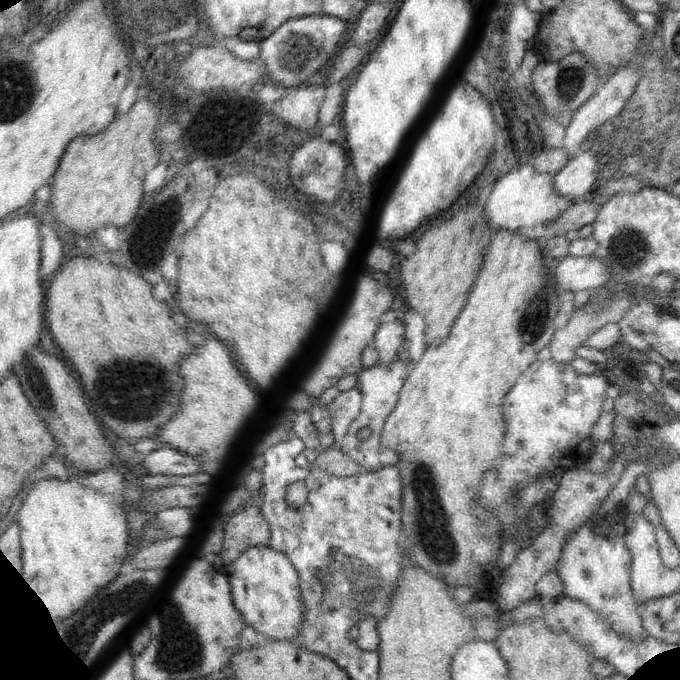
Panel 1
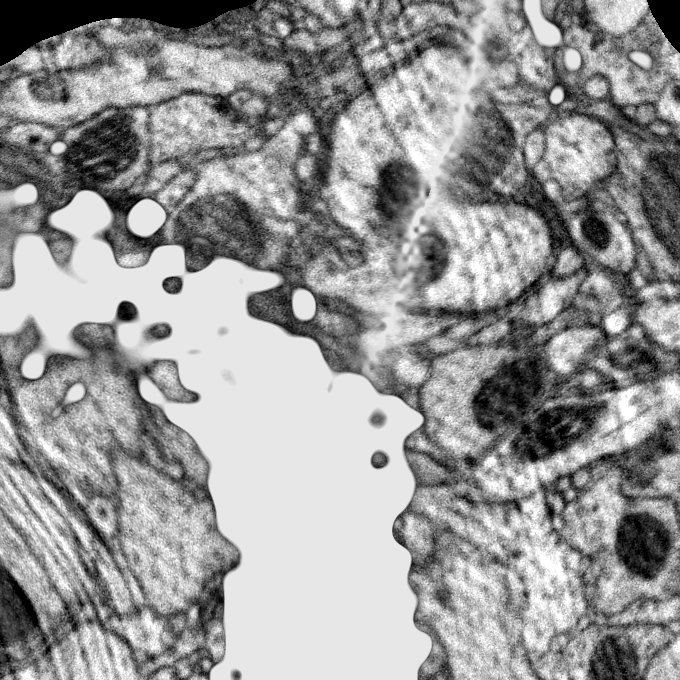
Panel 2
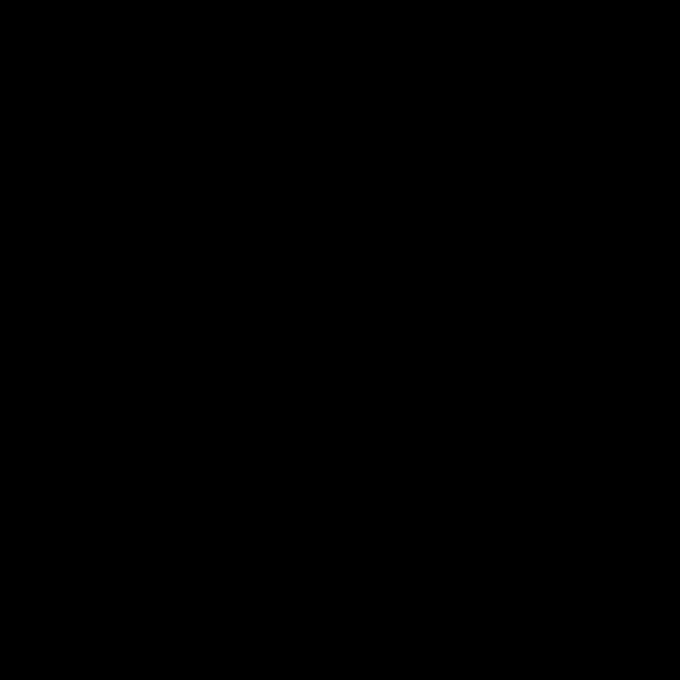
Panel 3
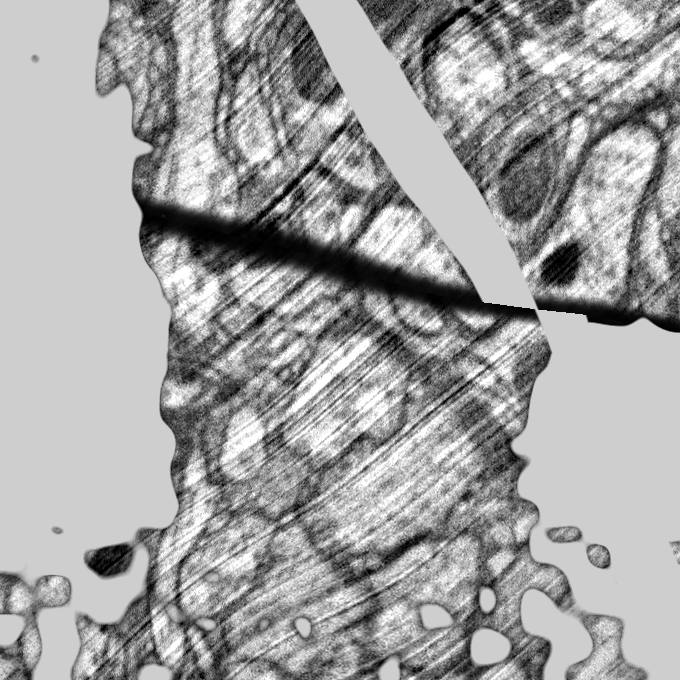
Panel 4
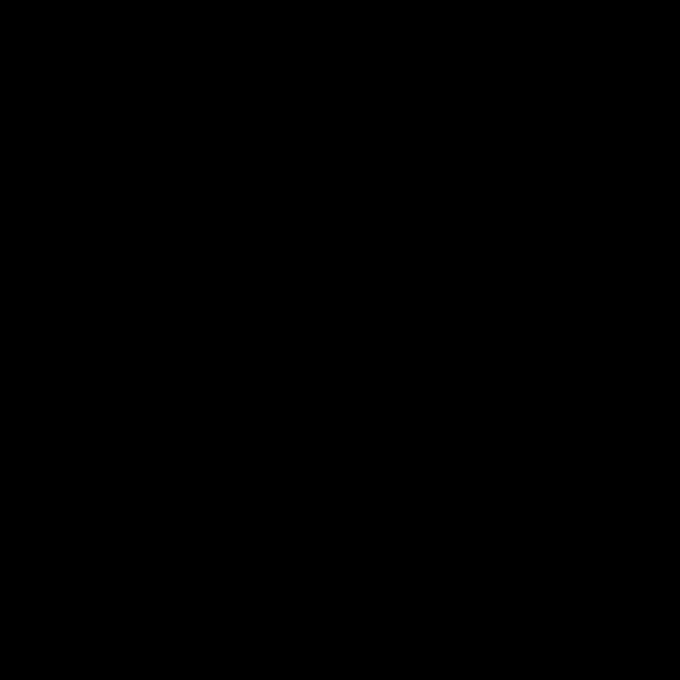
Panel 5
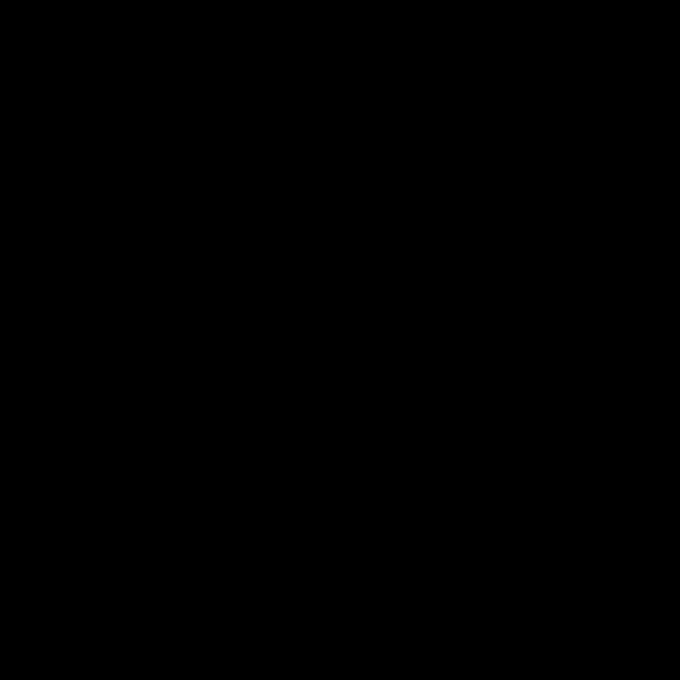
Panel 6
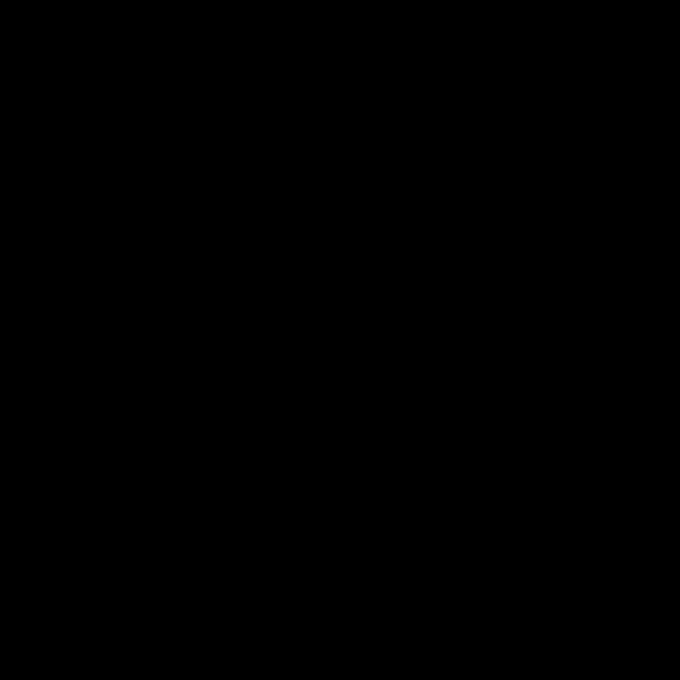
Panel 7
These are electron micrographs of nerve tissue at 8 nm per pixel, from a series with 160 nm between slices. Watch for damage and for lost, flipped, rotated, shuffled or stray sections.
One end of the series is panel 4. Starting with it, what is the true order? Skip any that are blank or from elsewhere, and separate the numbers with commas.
4, 2, 1

